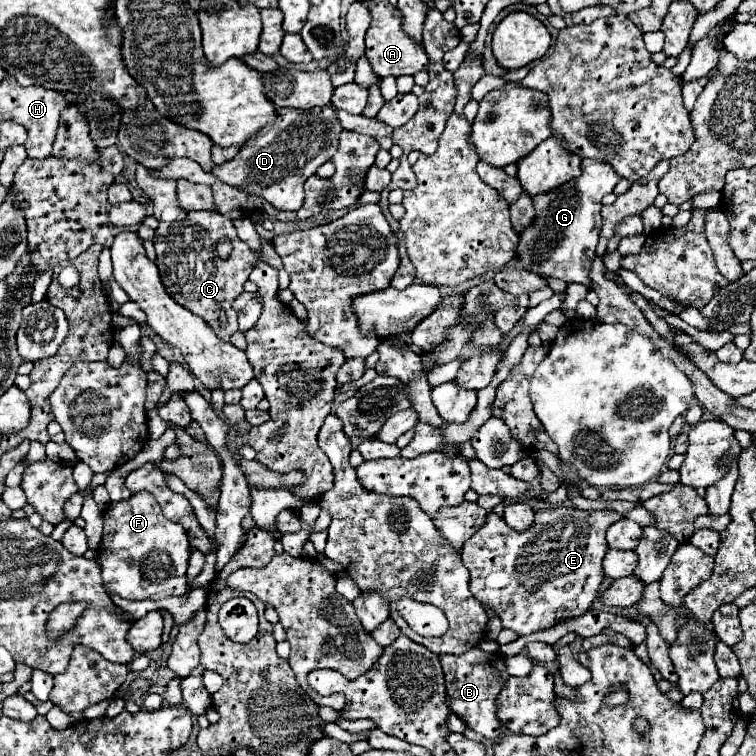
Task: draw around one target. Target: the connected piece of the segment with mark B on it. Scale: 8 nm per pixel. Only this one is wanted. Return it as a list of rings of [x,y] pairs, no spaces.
[[[477,647],[463,655],[441,655],[441,665],[443,665],[443,675],[445,675],[445,687],[447,687],[447,707],[463,719],[463,723],[481,733],[483,737],[495,741],[499,735],[503,735],[503,727],[495,715],[495,699],[507,681],[507,671],[505,671],[505,659],[497,653],[485,653]]]

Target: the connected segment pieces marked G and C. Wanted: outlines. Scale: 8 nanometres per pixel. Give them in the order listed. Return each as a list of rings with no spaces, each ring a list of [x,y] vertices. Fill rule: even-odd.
[[[583,159],[579,179],[567,183],[563,189],[549,191],[547,195],[537,195],[533,199],[537,211],[535,221],[521,233],[517,247],[517,257],[523,267],[533,273],[557,279],[579,279],[581,285],[591,289],[589,271],[595,259],[595,247],[601,231],[601,199],[613,191],[619,179],[621,177],[609,163]]]
[[[137,165],[137,185],[153,203],[153,217],[159,221],[155,229],[155,251],[157,251],[157,267],[163,281],[165,291],[185,309],[205,319],[209,327],[217,333],[219,339],[229,341],[229,337],[237,331],[237,315],[231,307],[233,299],[237,299],[243,291],[243,283],[249,279],[249,273],[259,261],[269,263],[275,269],[283,269],[279,255],[269,239],[263,239],[261,253],[251,251],[251,247],[237,239],[233,221],[215,211],[185,211],[177,203],[177,183],[169,179],[155,179],[149,169]],[[221,237],[229,237],[233,241],[233,253],[227,261],[217,255],[217,241]],[[219,311],[227,313],[227,327],[219,327]]]

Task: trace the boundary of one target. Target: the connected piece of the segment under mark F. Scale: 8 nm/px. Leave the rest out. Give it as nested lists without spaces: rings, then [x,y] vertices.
[[[139,491],[121,503],[111,503],[103,519],[105,527],[99,559],[107,593],[117,593],[123,599],[163,599],[187,591],[185,573],[191,555],[187,531],[165,519],[153,495]]]

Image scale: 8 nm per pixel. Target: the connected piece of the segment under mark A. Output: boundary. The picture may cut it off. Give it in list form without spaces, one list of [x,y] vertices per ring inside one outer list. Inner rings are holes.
[[[379,1],[375,5],[369,5],[369,13],[371,13],[371,25],[365,35],[365,45],[367,45],[365,57],[369,59],[375,75],[377,77],[389,77],[389,75],[401,77],[401,75],[413,75],[417,71],[425,71],[427,53],[423,51],[421,45],[411,43],[411,39],[403,35],[399,11],[395,11],[395,7],[391,7],[389,1]]]

